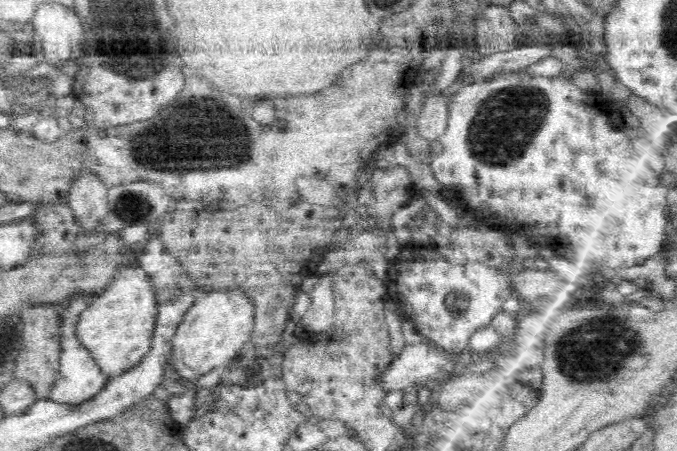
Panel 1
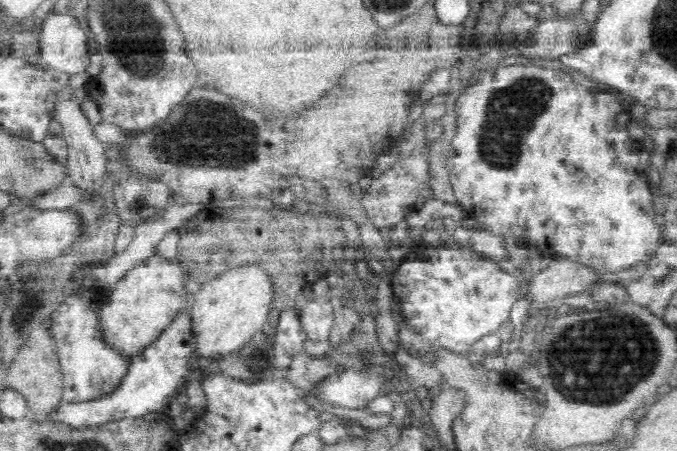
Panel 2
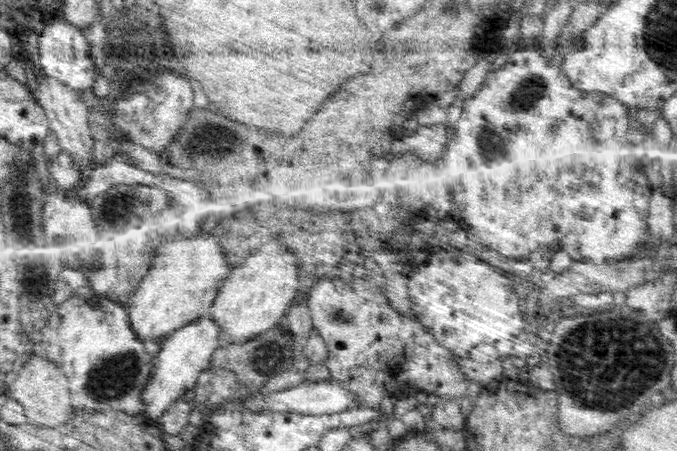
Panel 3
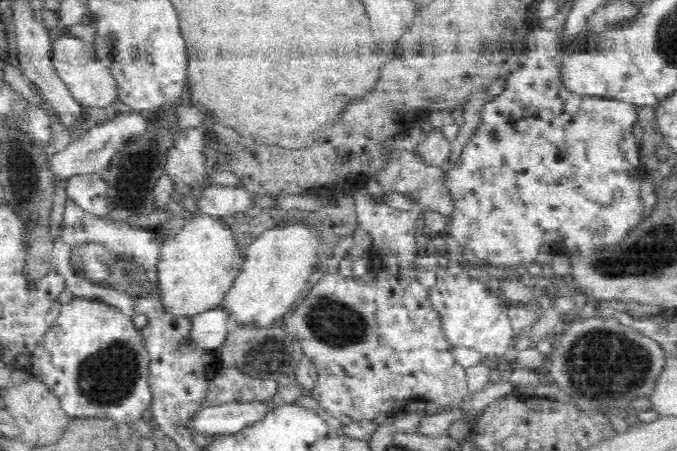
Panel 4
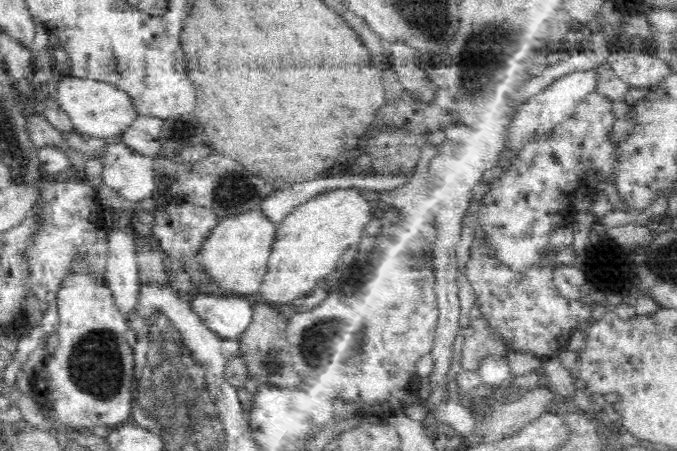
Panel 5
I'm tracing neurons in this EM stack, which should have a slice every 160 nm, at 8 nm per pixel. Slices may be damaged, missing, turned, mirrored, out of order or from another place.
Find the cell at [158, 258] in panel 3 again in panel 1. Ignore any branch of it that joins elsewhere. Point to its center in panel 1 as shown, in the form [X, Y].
[116, 329]

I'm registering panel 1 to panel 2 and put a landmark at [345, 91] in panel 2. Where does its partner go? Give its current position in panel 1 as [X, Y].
[342, 95]

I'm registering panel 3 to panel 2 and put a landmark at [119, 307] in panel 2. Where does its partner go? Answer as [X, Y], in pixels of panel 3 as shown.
[124, 306]

